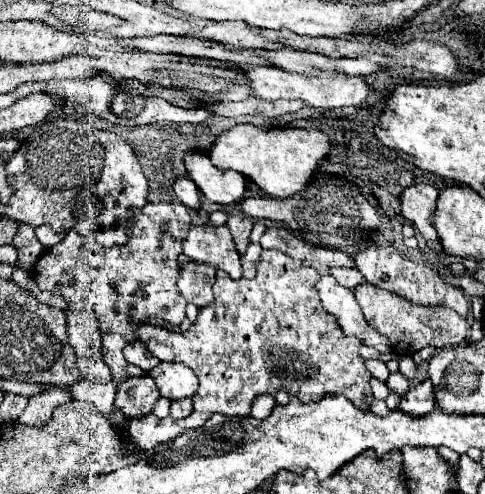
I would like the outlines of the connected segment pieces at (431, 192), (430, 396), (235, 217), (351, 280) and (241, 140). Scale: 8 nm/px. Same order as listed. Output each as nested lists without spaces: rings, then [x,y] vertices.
[[[416,184],[404,188],[400,194],[400,212],[406,220],[410,220],[416,230],[426,238],[426,240],[438,240],[438,232],[432,228],[430,218],[434,212],[434,204],[438,198],[438,190],[428,184]]]
[[[430,380],[416,384],[400,400],[400,410],[410,416],[426,416],[434,408],[436,408],[436,398],[434,398],[434,386]]]
[[[230,214],[226,226],[230,228],[230,232],[234,236],[238,252],[246,252],[246,248],[250,244],[250,232],[252,232],[254,220],[248,216],[242,216],[242,214]]]
[[[332,268],[330,274],[338,280],[338,284],[342,284],[346,288],[356,288],[358,284],[366,282],[364,276],[360,276],[360,272],[354,268]]]
[[[240,124],[216,138],[210,148],[210,160],[220,170],[240,172],[270,196],[288,198],[310,182],[314,170],[320,166],[320,160],[324,160],[330,150],[330,138],[316,128],[260,128]]]

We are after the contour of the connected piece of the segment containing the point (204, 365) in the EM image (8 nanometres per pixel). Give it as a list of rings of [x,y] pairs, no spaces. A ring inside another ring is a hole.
[[[262,250],[258,274],[252,280],[240,278],[232,280],[226,272],[218,272],[216,284],[214,284],[214,304],[202,308],[198,312],[198,320],[194,326],[190,326],[188,332],[168,332],[164,328],[144,324],[138,328],[138,340],[144,342],[144,346],[150,350],[152,356],[156,356],[162,362],[180,362],[194,370],[198,376],[198,392],[194,394],[194,412],[184,420],[172,420],[172,418],[156,418],[152,412],[144,418],[130,420],[128,434],[136,444],[140,444],[144,450],[154,448],[156,444],[168,444],[178,434],[190,428],[204,426],[206,420],[212,418],[212,414],[224,414],[224,416],[248,416],[250,404],[260,394],[276,394],[278,390],[286,390],[290,396],[296,396],[302,402],[320,400],[326,394],[344,394],[356,408],[368,410],[370,402],[374,400],[370,390],[370,378],[372,374],[364,368],[364,358],[360,356],[362,340],[354,336],[346,336],[342,328],[338,326],[336,318],[326,314],[318,296],[316,296],[316,280],[320,280],[320,274],[304,266],[300,260],[292,260],[290,256],[284,256],[284,252],[276,250]],[[280,368],[292,368],[292,374],[280,372]]]

